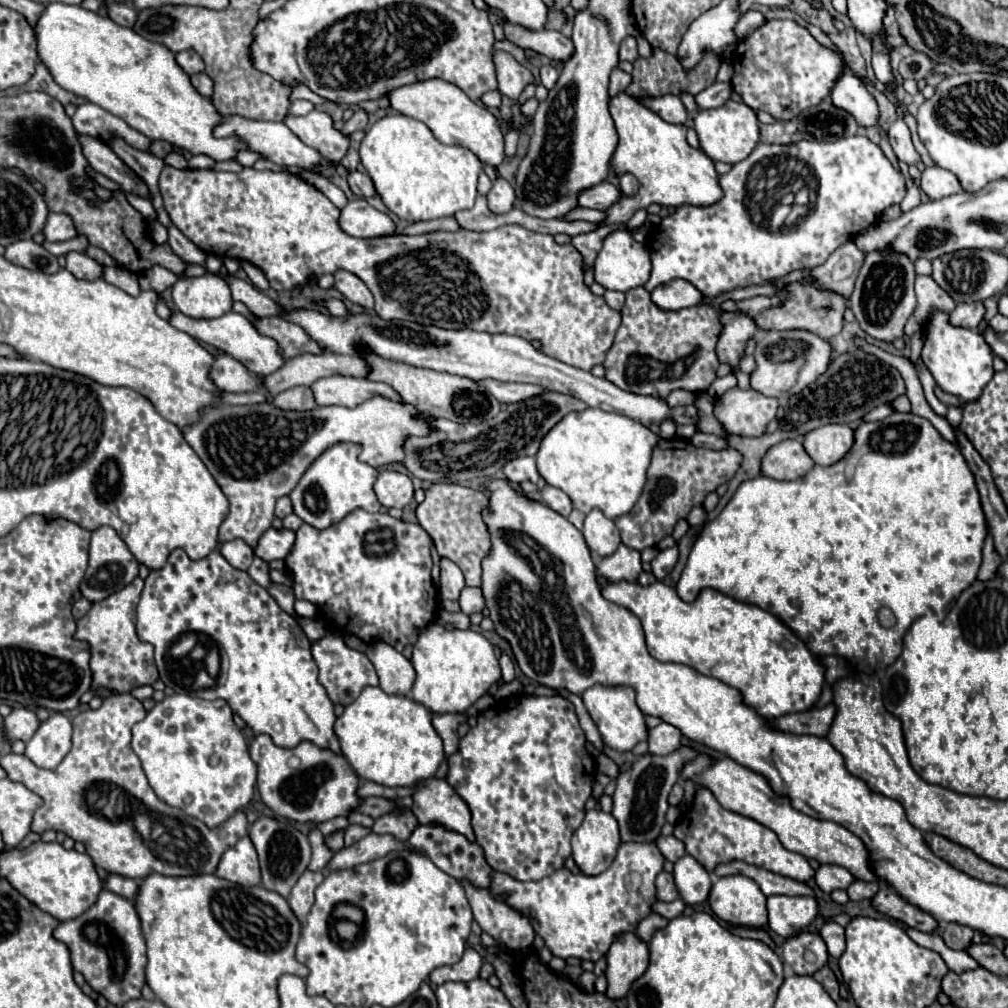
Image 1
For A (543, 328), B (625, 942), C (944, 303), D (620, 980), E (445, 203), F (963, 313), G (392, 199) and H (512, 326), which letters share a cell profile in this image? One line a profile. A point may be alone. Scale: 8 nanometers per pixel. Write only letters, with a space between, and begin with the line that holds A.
A H
B D
C
E G
F

